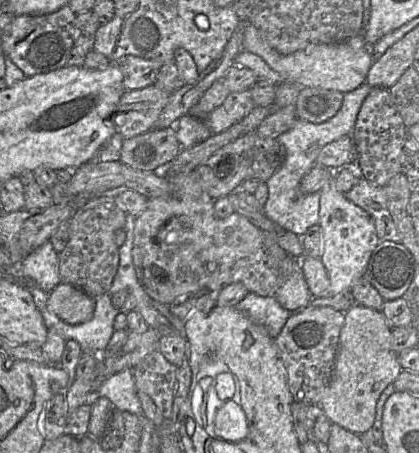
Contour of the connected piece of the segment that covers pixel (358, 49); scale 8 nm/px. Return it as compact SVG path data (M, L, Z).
M247 23L244 27L243 48L263 58L287 82L294 82L304 87L336 90L341 93L352 91L365 83L374 61L362 33L341 42L312 45L292 54L283 55L268 45L254 25Z

